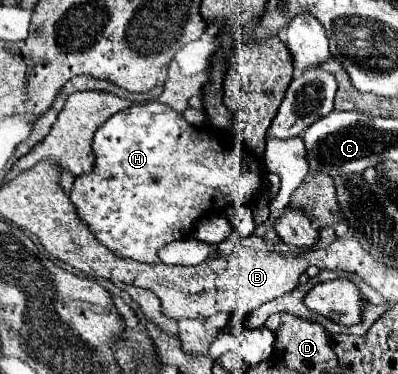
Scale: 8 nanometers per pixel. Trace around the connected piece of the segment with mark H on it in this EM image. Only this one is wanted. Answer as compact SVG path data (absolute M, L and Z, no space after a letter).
M145 103L145 105L133 105L125 111L119 111L115 113L111 119L107 119L99 131L95 133L95 139L93 139L93 151L95 151L95 169L87 175L81 175L77 177L73 189L71 189L71 201L73 205L77 207L77 213L79 217L83 217L83 221L87 221L87 225L91 227L91 231L97 235L97 239L109 247L113 253L121 255L121 257L129 257L129 259L137 259L137 261L143 261L143 263L157 263L159 261L159 255L157 251L171 243L171 241L177 241L177 239L185 239L193 233L195 229L195 223L199 221L199 217L203 217L209 209L215 209L215 211L221 211L227 205L231 203L241 203L241 205L251 205L257 197L257 193L261 191L263 187L263 165L259 161L259 157L255 157L253 153L247 153L247 149L243 149L243 143L239 139L239 135L235 133L229 133L229 131L217 131L213 127L193 127L189 125L181 113L169 109L167 105L163 103Z

